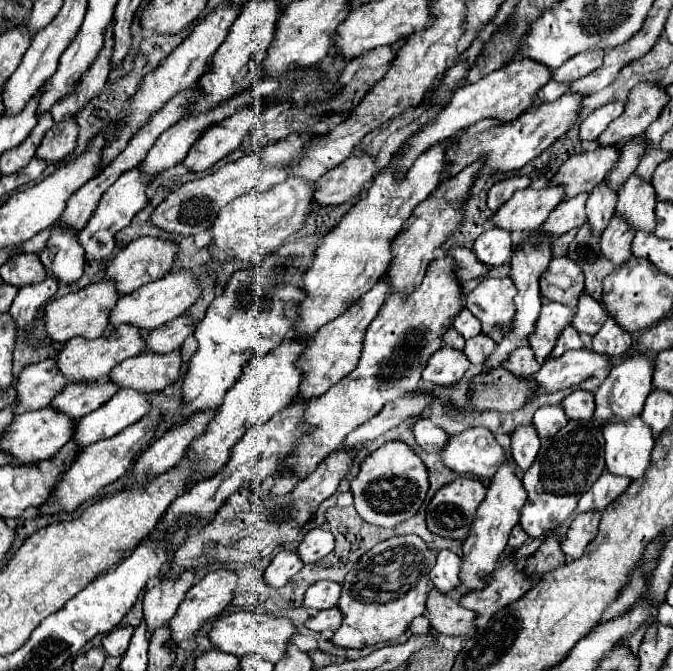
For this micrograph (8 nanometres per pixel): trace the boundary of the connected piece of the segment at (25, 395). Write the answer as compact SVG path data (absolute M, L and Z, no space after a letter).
M54 358L26 366L16 382L16 414L40 410L48 406L48 400L60 392L68 380L58 372Z

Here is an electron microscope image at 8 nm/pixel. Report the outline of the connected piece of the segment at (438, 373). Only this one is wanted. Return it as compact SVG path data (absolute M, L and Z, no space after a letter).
M442 346L440 350L436 350L424 372L422 372L422 382L430 382L430 384L438 384L438 386L450 386L454 382L460 382L464 378L464 374L468 372L470 364L468 358L464 356L464 352L454 350L450 346Z

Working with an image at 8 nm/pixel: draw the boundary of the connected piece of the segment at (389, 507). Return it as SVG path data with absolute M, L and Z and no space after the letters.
M394 440L380 446L360 464L358 474L350 482L350 492L354 494L354 508L364 522L394 528L420 510L428 486L428 468L422 458L406 442Z

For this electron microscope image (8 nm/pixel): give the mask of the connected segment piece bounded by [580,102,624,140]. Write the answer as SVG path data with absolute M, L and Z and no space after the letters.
M610 102L602 108L594 110L582 124L580 124L580 138L582 140L596 140L612 120L616 120L624 112L622 102Z

